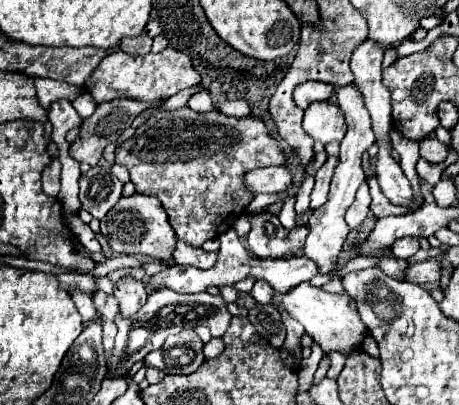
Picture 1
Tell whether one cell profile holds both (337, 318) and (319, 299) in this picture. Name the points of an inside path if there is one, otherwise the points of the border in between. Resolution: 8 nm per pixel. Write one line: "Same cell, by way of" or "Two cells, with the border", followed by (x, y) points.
Same cell, by way of (328, 306)

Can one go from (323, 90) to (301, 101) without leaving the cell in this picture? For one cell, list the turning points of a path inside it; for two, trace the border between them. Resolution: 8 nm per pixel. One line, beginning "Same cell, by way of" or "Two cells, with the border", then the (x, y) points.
Same cell, by way of (309, 92)

